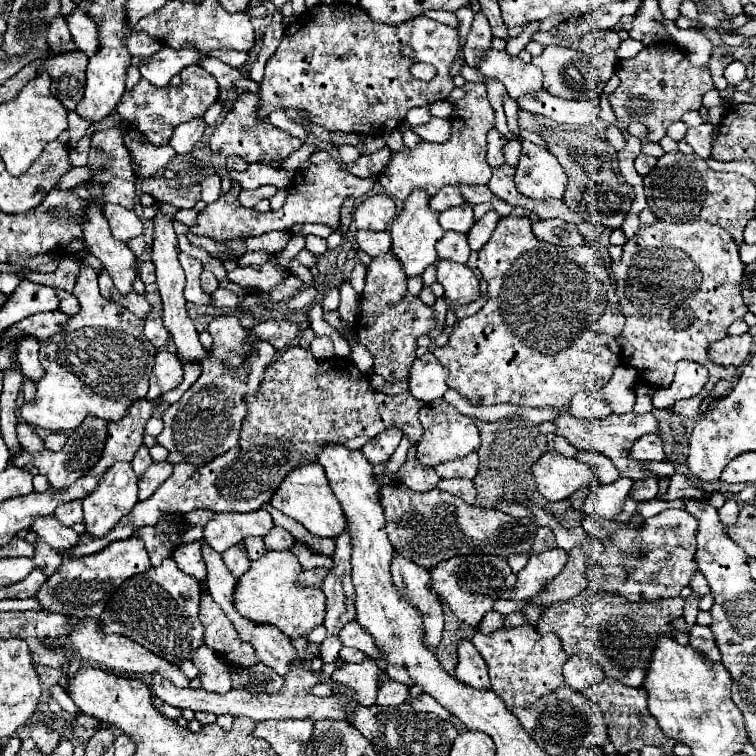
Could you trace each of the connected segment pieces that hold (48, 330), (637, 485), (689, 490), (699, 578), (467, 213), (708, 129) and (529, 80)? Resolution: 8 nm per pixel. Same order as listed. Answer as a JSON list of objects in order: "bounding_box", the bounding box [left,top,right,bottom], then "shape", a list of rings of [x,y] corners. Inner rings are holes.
[{"bounding_box":[2,310,68,340],"shape":[[[56,310],[56,312],[40,312],[40,314],[34,314],[34,316],[28,316],[24,320],[20,320],[20,324],[14,324],[10,326],[2,336],[8,338],[18,338],[18,336],[34,336],[38,340],[44,340],[44,338],[50,338],[54,336],[56,332],[60,332],[64,328],[64,324],[68,322],[68,314]]]},{"bounding_box":[630,476,658,502],"shape":[[[654,476],[644,478],[644,480],[636,480],[632,484],[632,492],[630,492],[630,496],[636,498],[638,502],[652,500],[656,494],[658,494],[658,478],[654,478]]]},{"bounding_box":[658,474,702,500],"shape":[[[674,474],[670,478],[670,486],[666,494],[660,494],[658,500],[676,500],[676,498],[698,498],[702,496],[702,488],[692,484],[684,474]]]},{"bounding_box":[690,570,710,596],"shape":[[[698,570],[694,572],[694,576],[692,576],[692,580],[690,580],[690,588],[692,588],[692,590],[696,590],[700,596],[704,596],[704,594],[708,594],[708,592],[710,592],[708,582],[704,580],[704,576],[702,576]]]},{"bounding_box":[440,204,474,234],"shape":[[[464,204],[458,208],[448,208],[444,212],[440,212],[440,226],[444,230],[454,230],[454,232],[462,232],[466,234],[474,224],[474,216],[472,216],[472,206]]]},{"bounding_box":[686,124,716,158],"shape":[[[700,124],[696,128],[688,128],[686,132],[686,142],[694,148],[694,152],[702,158],[710,158],[710,150],[712,150],[712,142],[716,138],[716,128],[712,124]]]},{"bounding_box":[478,50,542,100],"shape":[[[490,50],[478,64],[478,70],[484,76],[502,82],[512,100],[534,96],[542,90],[542,72],[534,64],[524,64],[518,56],[510,58],[506,52]]]}]

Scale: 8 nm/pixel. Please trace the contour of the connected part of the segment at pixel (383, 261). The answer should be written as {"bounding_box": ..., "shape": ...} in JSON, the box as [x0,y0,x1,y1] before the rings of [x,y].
{"bounding_box":[356,252,434,382],"shape":[[[392,252],[374,258],[368,266],[366,286],[360,298],[360,320],[356,324],[358,340],[374,358],[374,372],[380,374],[386,382],[406,378],[414,362],[416,338],[420,334],[428,334],[434,324],[434,310],[428,308],[420,298],[408,294],[406,276]]]}

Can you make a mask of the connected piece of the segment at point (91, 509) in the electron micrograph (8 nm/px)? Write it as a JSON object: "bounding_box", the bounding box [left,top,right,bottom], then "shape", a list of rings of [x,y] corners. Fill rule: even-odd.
{"bounding_box":[82,462,138,536],"shape":[[[116,462],[106,474],[104,478],[100,480],[98,488],[82,500],[84,504],[84,526],[86,526],[86,534],[90,536],[106,536],[122,516],[126,516],[134,504],[138,502],[138,496],[136,496],[136,482],[138,482],[138,476],[134,474],[132,466],[128,462]]]}

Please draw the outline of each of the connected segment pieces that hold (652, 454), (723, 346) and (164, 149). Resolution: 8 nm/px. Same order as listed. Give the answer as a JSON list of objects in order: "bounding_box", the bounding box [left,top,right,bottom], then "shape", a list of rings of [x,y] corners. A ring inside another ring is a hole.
[{"bounding_box":[632,434,666,460],"shape":[[[646,434],[632,446],[632,460],[666,460],[658,434]]]},{"bounding_box":[708,336,752,366],"shape":[[[726,336],[708,348],[708,358],[720,366],[742,366],[752,352],[752,336]]]},{"bounding_box":[124,128,176,178],"shape":[[[130,128],[130,130],[126,130],[126,134],[124,134],[124,144],[126,144],[126,148],[130,150],[130,156],[142,166],[142,172],[140,172],[140,176],[142,178],[150,178],[156,170],[160,170],[160,168],[166,168],[168,166],[168,162],[176,156],[176,152],[174,152],[174,148],[170,146],[170,144],[166,144],[166,146],[152,146],[138,130],[134,130],[134,128]]]}]

